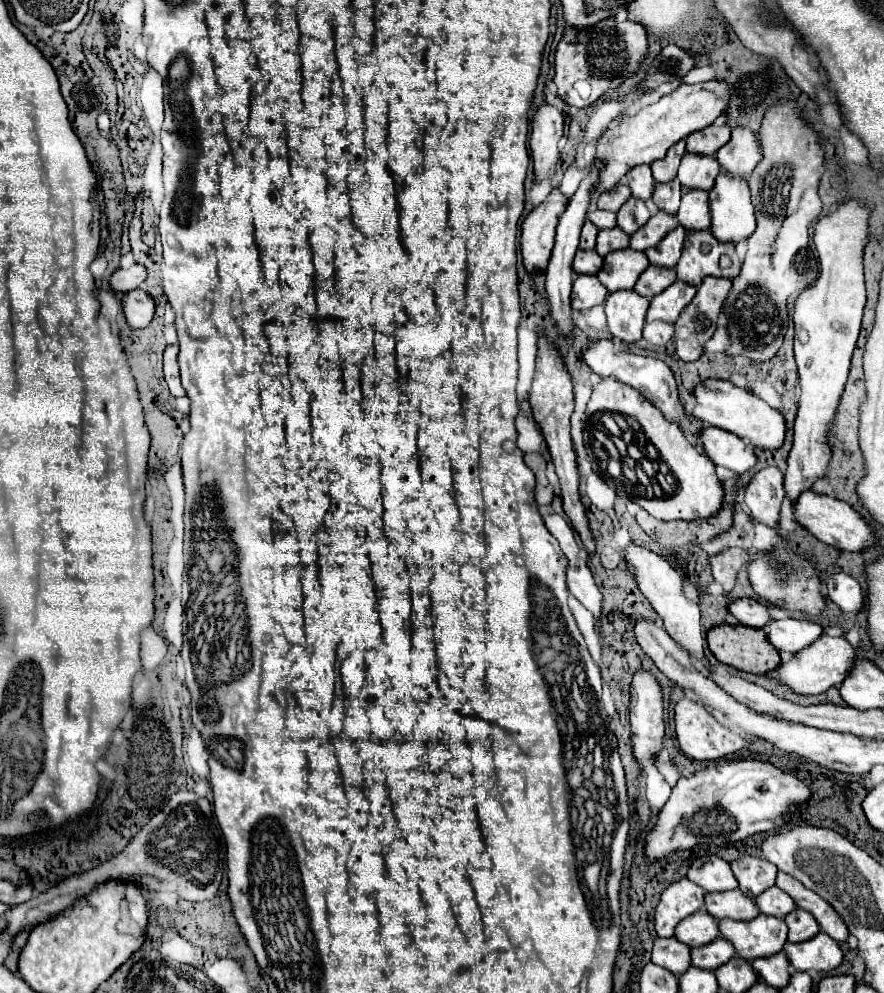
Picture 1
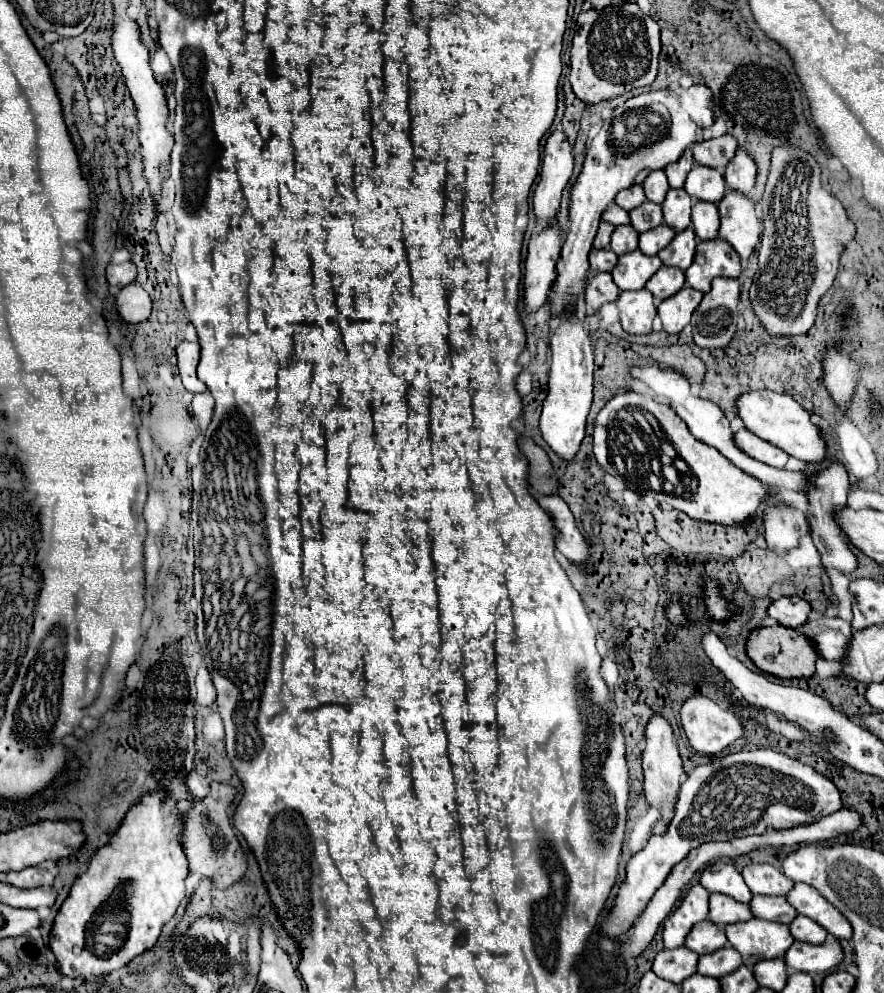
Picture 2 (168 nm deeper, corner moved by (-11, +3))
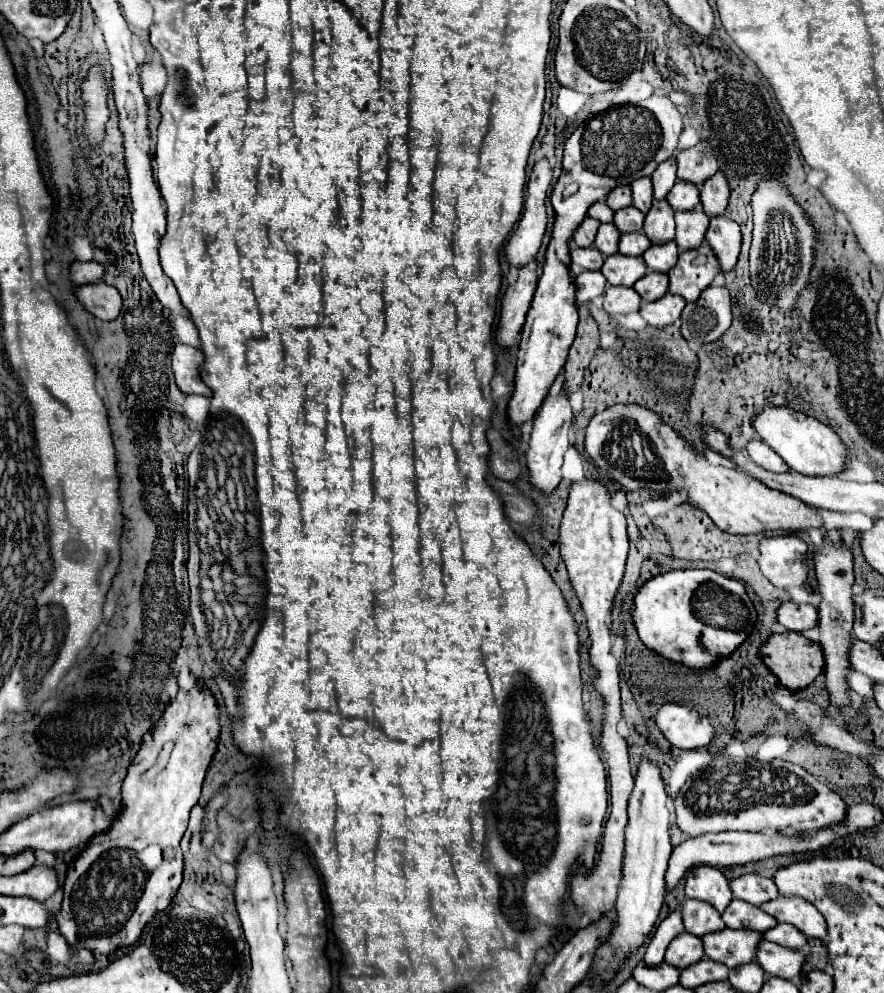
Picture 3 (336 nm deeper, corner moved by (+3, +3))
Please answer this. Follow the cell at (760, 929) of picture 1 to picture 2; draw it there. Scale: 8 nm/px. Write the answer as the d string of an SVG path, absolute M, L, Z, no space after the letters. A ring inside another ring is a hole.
M763 919L725 925L725 935L729 945L741 953L743 963L749 967L763 959L783 957L793 943L789 925Z

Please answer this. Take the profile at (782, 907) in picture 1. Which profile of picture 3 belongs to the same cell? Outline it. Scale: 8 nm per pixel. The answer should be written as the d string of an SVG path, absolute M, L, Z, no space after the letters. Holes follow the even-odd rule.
M737 899L729 903L729 907L723 911L721 917L725 921L725 927L729 929L751 929L759 933L769 931L777 923L771 915L765 915L765 911L761 911L759 907L753 907Z

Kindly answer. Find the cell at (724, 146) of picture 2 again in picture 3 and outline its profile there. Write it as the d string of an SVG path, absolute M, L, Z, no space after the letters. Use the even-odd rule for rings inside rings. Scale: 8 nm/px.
M701 141L691 149L677 153L677 179L689 181L701 187L709 177L713 177L717 169L717 159L709 147L709 143Z

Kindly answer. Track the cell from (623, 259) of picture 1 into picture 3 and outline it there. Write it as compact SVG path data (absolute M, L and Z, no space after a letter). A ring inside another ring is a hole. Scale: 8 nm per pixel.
M611 255L605 259L601 273L605 275L607 283L611 285L625 285L633 287L637 279L641 279L647 273L643 257L627 257L627 255Z

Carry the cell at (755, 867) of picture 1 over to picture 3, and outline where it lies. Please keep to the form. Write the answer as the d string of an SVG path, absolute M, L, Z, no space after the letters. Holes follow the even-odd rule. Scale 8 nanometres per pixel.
M741 875L737 879L731 881L731 891L735 895L735 899L741 899L745 903L751 903L751 905L761 905L765 901L771 901L775 897L779 897L779 891L775 887L775 883L767 877L761 877L761 875Z

